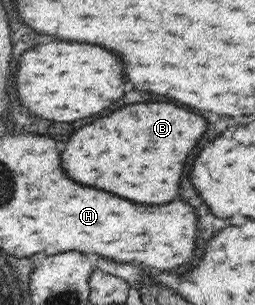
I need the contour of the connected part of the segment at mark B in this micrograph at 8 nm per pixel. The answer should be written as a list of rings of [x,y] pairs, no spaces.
[[[128,104],[112,112],[112,118],[106,116],[76,130],[66,150],[62,150],[62,162],[86,186],[96,184],[100,190],[122,194],[122,198],[130,198],[132,202],[164,204],[178,196],[186,160],[206,134],[206,126],[202,116],[174,104]]]

